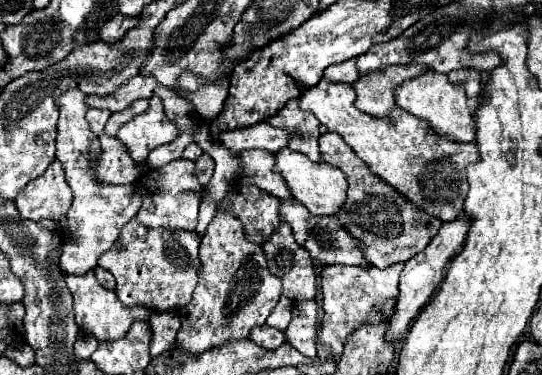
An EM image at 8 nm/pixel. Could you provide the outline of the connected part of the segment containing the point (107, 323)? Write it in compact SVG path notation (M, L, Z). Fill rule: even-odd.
M87 272L85 276L65 276L67 288L73 296L73 312L75 312L75 324L79 326L79 330L87 330L91 332L99 342L105 340L119 340L127 334L129 326L135 320L147 320L149 310L145 310L143 306L125 306L123 302L119 302L117 294L103 288L97 278L95 272Z

